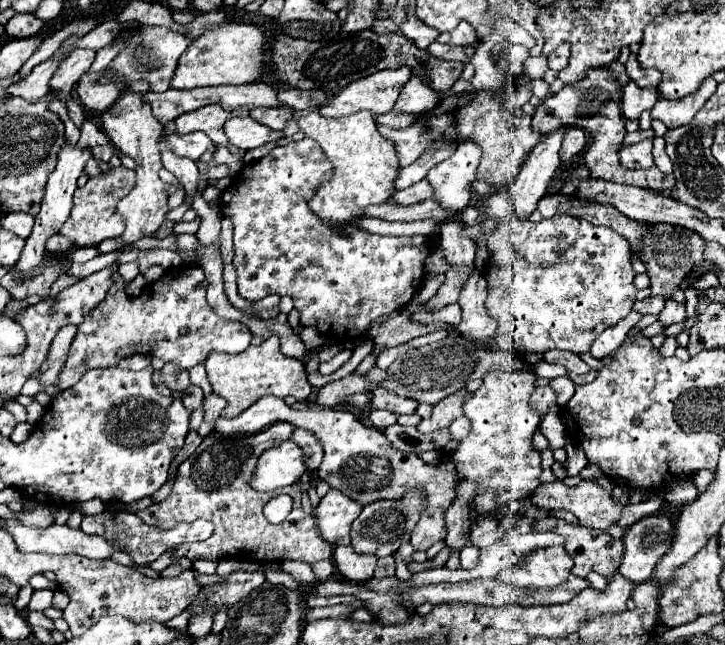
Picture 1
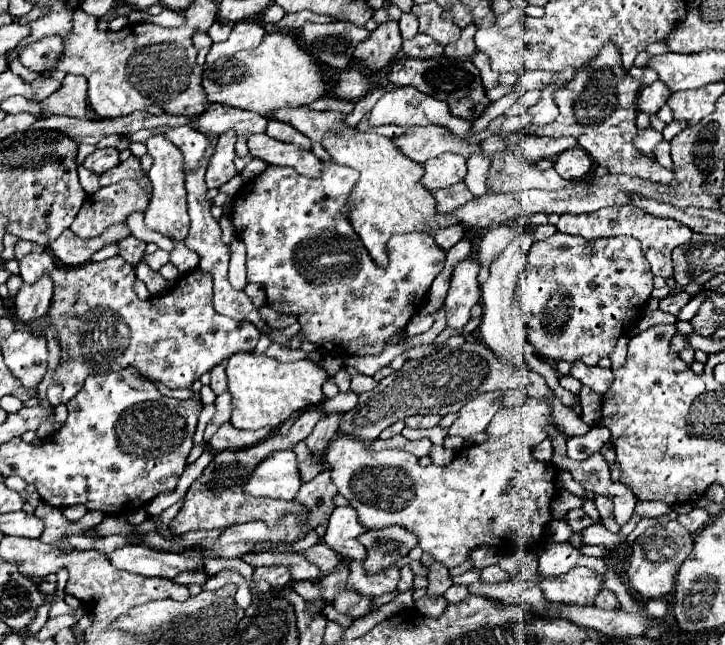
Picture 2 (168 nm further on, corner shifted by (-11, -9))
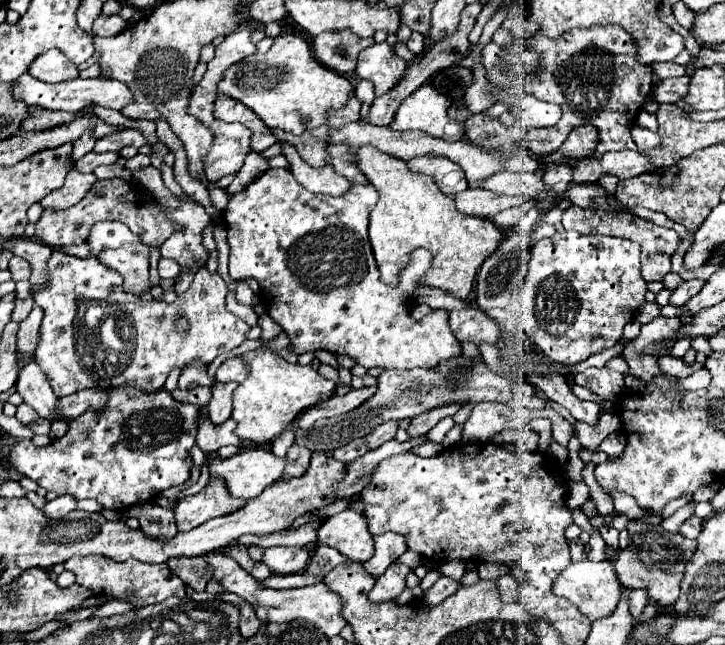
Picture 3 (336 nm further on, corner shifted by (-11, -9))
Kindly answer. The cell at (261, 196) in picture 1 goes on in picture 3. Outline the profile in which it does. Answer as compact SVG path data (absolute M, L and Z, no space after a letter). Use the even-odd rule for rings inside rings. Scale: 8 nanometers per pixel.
M269 168L267 172L263 172L255 182L251 182L247 188L243 188L237 194L229 196L229 204L223 210L223 220L227 226L227 240L231 246L231 256L229 256L229 274L235 280L241 278L257 278L259 286L261 286L261 302L267 310L267 314L289 334L291 338L291 346L295 354L303 354L303 352L315 352L315 350L327 350L333 354L345 354L349 358L353 358L357 364L365 366L365 368L383 368L383 370L411 370L411 368L437 368L441 360L449 360L461 354L461 344L459 340L451 334L451 328L447 324L449 320L449 312L447 310L433 310L429 316L425 316L421 322L415 322L409 316L407 310L407 300L411 298L413 290L417 288L417 280L425 274L425 270L429 270L431 266L431 252L427 250L415 250L415 254L411 254L411 262L407 264L407 268L401 272L401 282L399 286L389 286L385 282L379 280L379 270L375 268L375 258L373 258L373 250L369 244L369 234L367 234L367 226L369 226L369 214L375 208L377 202L377 192L373 190L371 184L353 184L351 190L339 198L327 196L327 194L313 194L307 192L303 186L299 186L299 182L293 178L293 174L289 170L283 168Z

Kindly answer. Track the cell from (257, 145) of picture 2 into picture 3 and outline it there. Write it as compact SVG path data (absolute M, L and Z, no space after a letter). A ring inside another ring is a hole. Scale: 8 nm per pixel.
M283 144L283 156L291 162L291 172L295 180L309 192L341 196L351 188L351 182L341 174L337 174L331 166L311 168L291 144Z

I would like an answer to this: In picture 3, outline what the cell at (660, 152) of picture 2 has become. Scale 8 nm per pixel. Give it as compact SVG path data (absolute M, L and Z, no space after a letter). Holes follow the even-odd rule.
M635 124L635 126L631 128L631 138L633 138L633 136L635 136L635 144L637 144L639 150L649 150L649 148L659 146L659 136L657 136L657 132L651 132L651 130L647 130L647 128L641 128L639 124Z

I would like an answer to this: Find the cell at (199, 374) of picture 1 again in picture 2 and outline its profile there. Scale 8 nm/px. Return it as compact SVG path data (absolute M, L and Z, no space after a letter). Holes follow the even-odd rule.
M225 364L215 366L215 370L211 370L211 390L219 396L227 390L227 376L225 376Z

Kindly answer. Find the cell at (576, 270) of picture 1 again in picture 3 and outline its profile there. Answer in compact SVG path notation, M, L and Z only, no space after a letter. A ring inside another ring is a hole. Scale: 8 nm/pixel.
M559 230L559 234L553 234L551 238L543 238L539 242L533 244L531 248L531 262L529 262L529 272L525 282L521 284L519 292L517 292L517 304L521 308L521 326L527 332L527 336L531 338L531 342L535 344L535 348L551 362L555 364L579 364L583 360L587 360L591 354L601 352L603 348L611 348L615 346L621 336L623 336L623 326L633 320L637 308L645 302L645 292L647 292L647 282L641 276L641 264L639 264L639 244L631 242L631 240L623 240L623 238L613 238L613 236L583 236L577 230Z

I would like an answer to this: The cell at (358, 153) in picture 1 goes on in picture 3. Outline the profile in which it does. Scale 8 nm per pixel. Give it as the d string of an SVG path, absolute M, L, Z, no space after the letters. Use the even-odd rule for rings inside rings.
M365 146L359 150L359 154L355 154L355 162L379 192L379 202L369 220L369 240L381 280L397 286L399 272L407 266L411 252L425 248L431 252L433 262L427 274L419 278L419 286L441 288L459 300L467 300L479 266L491 252L495 252L503 238L499 228L487 218L461 214L455 208L453 196L443 194L431 178L413 174L399 158Z

